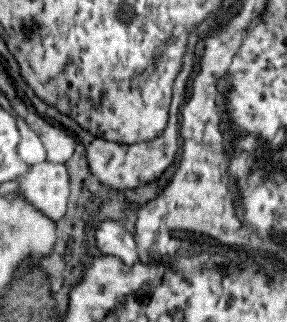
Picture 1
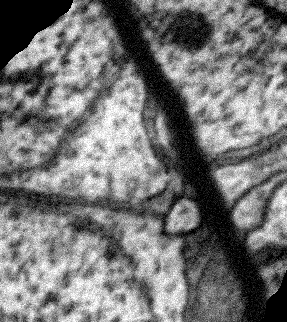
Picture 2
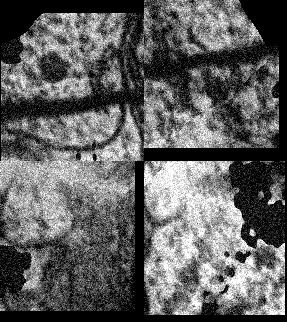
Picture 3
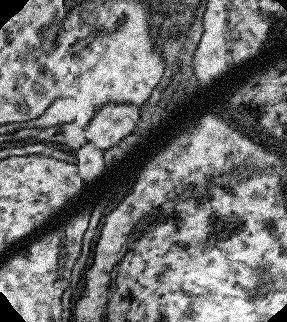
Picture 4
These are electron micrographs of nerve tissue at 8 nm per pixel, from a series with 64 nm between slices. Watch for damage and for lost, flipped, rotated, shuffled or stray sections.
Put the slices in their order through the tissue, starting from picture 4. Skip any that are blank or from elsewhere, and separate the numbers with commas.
4, 1, 3, 2

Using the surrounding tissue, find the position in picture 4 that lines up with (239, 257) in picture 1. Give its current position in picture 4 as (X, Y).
(261, 136)

